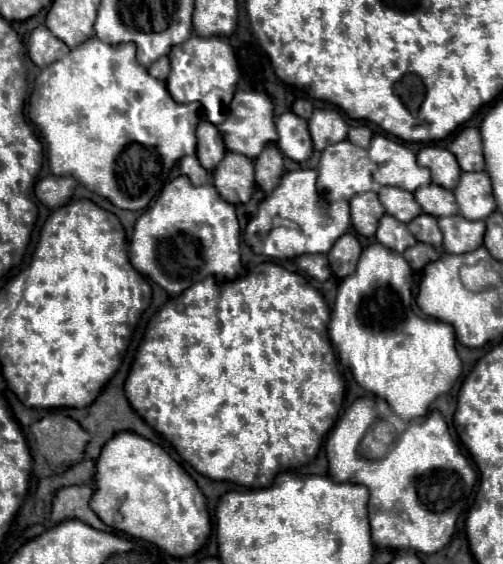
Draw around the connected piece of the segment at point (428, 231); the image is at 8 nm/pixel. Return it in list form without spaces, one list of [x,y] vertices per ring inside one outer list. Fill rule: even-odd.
[[[418,215],[416,219],[412,219],[408,223],[408,229],[412,231],[412,235],[420,241],[420,243],[426,243],[426,245],[432,245],[436,249],[440,249],[442,245],[442,233],[438,229],[438,223],[436,223],[436,217],[432,215]]]

